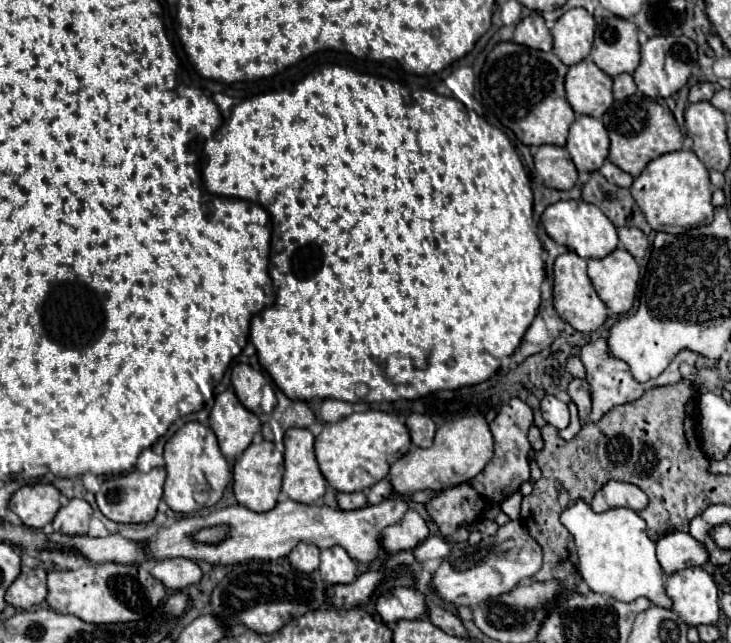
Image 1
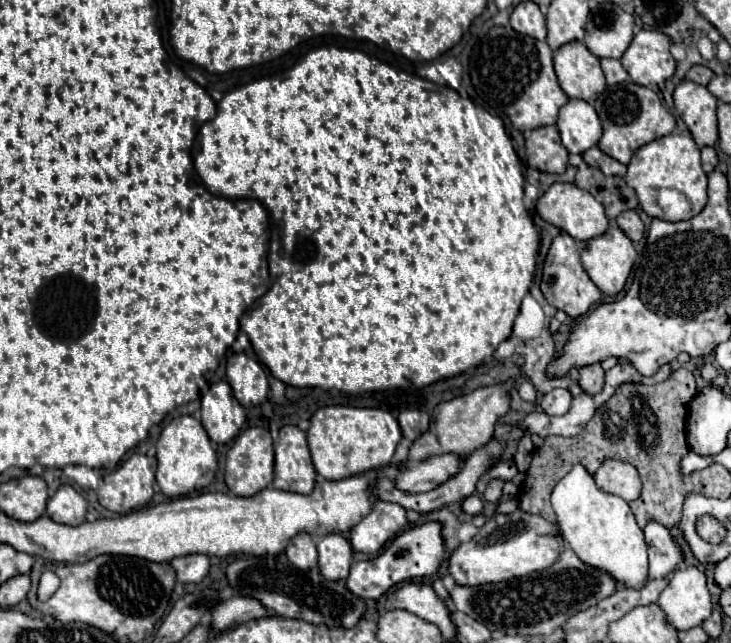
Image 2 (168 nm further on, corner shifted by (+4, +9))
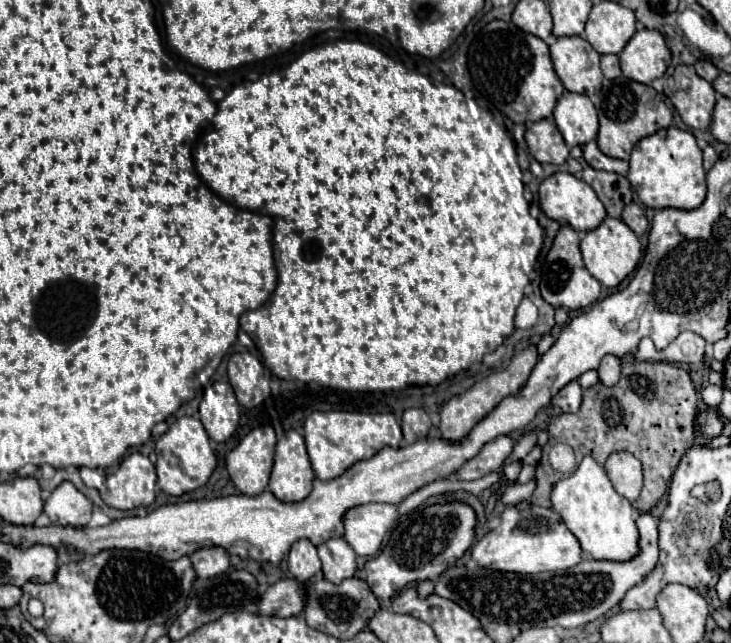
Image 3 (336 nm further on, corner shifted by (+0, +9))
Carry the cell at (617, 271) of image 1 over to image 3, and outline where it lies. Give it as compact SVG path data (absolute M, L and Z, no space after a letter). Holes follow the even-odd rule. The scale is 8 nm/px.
M607 217L597 229L581 235L581 255L583 255L587 271L601 285L605 285L607 289L613 289L635 271L635 267L641 259L641 243L639 243L637 235L621 219Z

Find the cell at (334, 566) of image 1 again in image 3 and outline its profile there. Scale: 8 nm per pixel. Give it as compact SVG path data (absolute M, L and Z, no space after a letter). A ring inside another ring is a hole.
M329 539L319 547L319 559L323 563L323 575L331 583L341 583L347 577L355 575L357 555L351 551L351 545L345 539Z

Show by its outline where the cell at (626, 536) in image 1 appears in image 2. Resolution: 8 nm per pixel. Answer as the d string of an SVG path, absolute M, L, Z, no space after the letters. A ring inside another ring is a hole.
M575 465L555 485L555 489L551 493L551 505L557 515L557 525L561 529L561 535L565 537L565 541L569 541L571 549L579 555L579 559L583 559L591 567L599 567L599 569L615 575L615 579L619 579L619 583L623 583L625 587L643 587L645 585L645 581L647 581L647 545L645 545L643 531L637 525L625 499L597 489L597 483L587 473L587 469L583 465Z

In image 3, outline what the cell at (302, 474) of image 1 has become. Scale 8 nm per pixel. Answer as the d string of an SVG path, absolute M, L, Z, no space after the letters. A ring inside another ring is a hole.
M291 429L277 441L269 491L281 501L303 501L313 489L313 479L315 473L311 469L303 435Z

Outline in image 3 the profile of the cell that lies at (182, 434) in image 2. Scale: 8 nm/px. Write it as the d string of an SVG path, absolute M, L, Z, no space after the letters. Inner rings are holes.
M179 417L175 419L167 433L163 433L157 441L157 483L159 487L167 493L167 495L173 495L173 497L179 497L183 493L189 493L189 491L195 491L199 487L203 487L215 465L217 465L217 457L209 445L209 435L205 433L205 427L199 419L193 419L193 417Z

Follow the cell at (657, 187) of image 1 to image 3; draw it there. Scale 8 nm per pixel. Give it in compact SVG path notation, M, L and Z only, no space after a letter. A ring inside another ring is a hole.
M659 129L657 133L641 139L629 159L629 175L633 189L639 195L639 201L651 209L683 209L691 211L701 207L707 195L705 169L703 169L703 153L697 147L695 136L690 130Z

